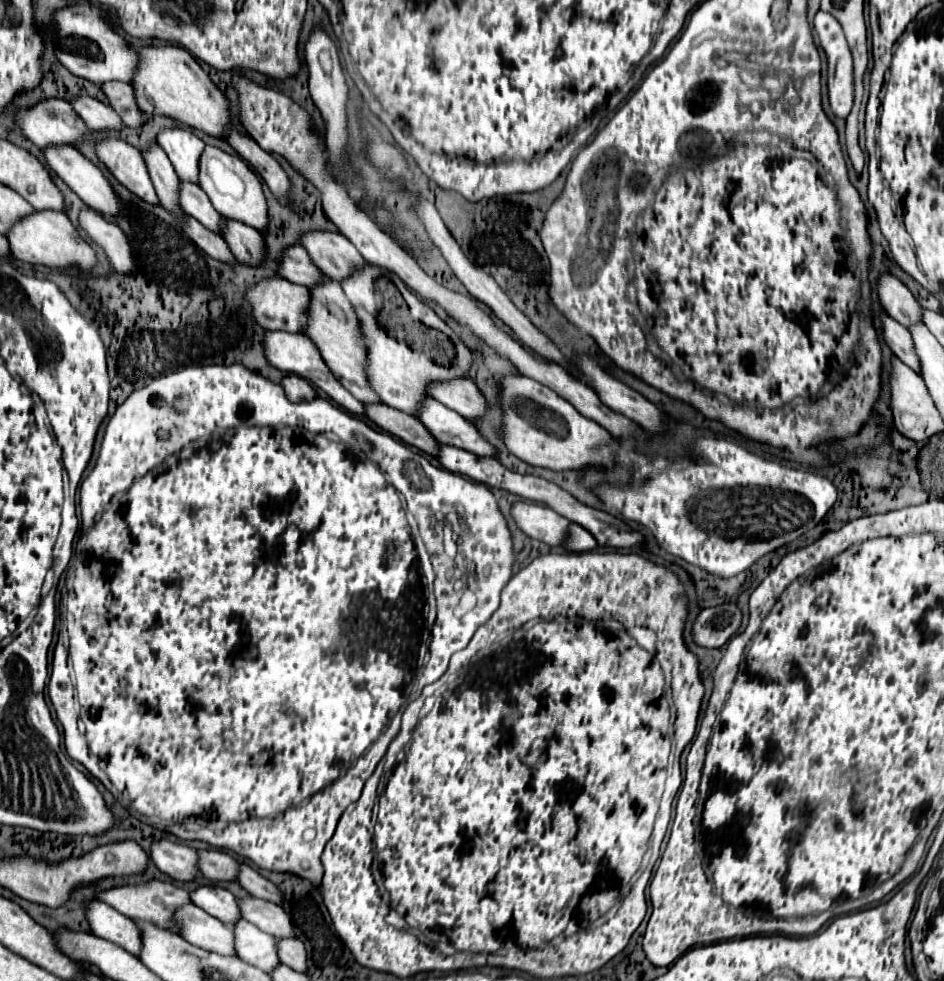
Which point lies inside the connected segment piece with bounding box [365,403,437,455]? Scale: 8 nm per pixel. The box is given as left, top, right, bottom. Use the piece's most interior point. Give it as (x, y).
(406, 427)

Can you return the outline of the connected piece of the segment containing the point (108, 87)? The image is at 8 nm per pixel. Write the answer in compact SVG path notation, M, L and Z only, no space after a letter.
M107 81L105 85L99 85L99 87L107 95L109 105L121 117L121 121L127 127L139 127L141 113L139 113L139 107L135 103L131 85L129 83L121 83L121 81Z

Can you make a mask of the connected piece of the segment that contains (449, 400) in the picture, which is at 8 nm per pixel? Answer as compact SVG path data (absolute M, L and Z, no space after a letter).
M455 377L435 381L427 385L427 393L449 409L455 409L465 419L477 419L485 413L485 399L471 379Z

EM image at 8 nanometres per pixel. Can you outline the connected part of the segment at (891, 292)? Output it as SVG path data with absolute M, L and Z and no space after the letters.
M883 271L877 281L877 293L883 309L901 325L909 327L915 321L921 321L921 307L913 293L907 289L903 281L899 281L889 271Z

